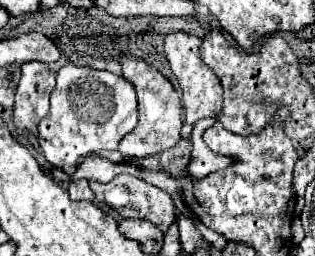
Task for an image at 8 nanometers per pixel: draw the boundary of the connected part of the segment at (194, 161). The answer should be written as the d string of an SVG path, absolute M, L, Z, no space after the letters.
M203 118L201 122L197 122L195 126L193 126L193 154L191 154L191 162L189 162L189 170L191 170L191 174L193 176L207 176L209 172L213 172L213 170L221 170L221 168L225 168L225 166L231 166L234 162L234 158L223 156L220 154L215 154L215 152L211 152L205 144L203 144L203 140L201 140L201 134L203 134L203 130L205 128L209 128L209 126L213 126L215 124L215 120L211 120L211 118Z

